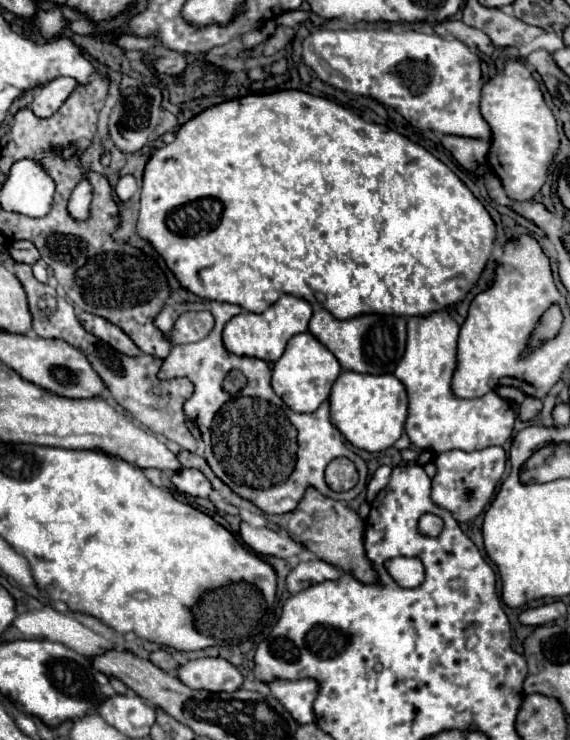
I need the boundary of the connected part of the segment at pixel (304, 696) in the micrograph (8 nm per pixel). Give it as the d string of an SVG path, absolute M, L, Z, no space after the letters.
M273 680L267 682L269 690L285 708L289 708L289 714L297 720L297 724L309 724L315 720L313 716L313 700L317 696L317 682L315 680Z

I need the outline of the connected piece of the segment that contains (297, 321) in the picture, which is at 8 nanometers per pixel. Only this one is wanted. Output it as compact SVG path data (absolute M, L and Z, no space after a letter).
M285 294L261 314L243 312L233 316L223 330L223 342L225 342L225 348L237 356L253 356L265 362L275 362L281 358L285 344L291 336L307 332L309 320L311 320L311 304L303 298Z

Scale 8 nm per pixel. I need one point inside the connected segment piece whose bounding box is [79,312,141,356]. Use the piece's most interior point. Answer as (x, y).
(103, 329)

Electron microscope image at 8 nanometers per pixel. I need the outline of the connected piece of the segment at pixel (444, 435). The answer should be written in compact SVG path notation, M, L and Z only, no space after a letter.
M447 310L411 316L407 322L407 350L395 368L395 376L405 384L409 394L409 416L405 424L407 436L415 446L433 454L455 448L471 452L503 444L511 436L513 424L517 420L513 406L495 392L473 400L453 398L449 382L455 370L457 334L459 324Z

